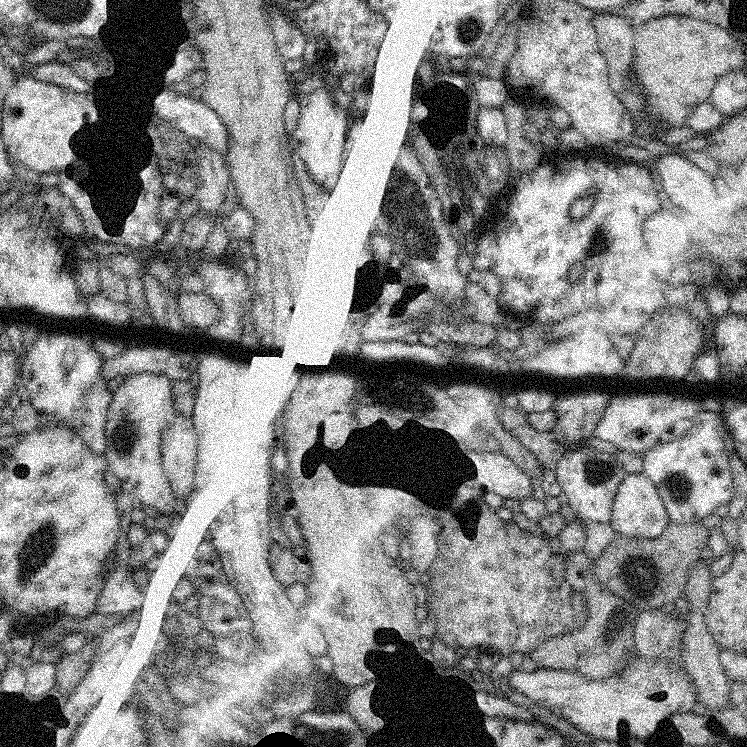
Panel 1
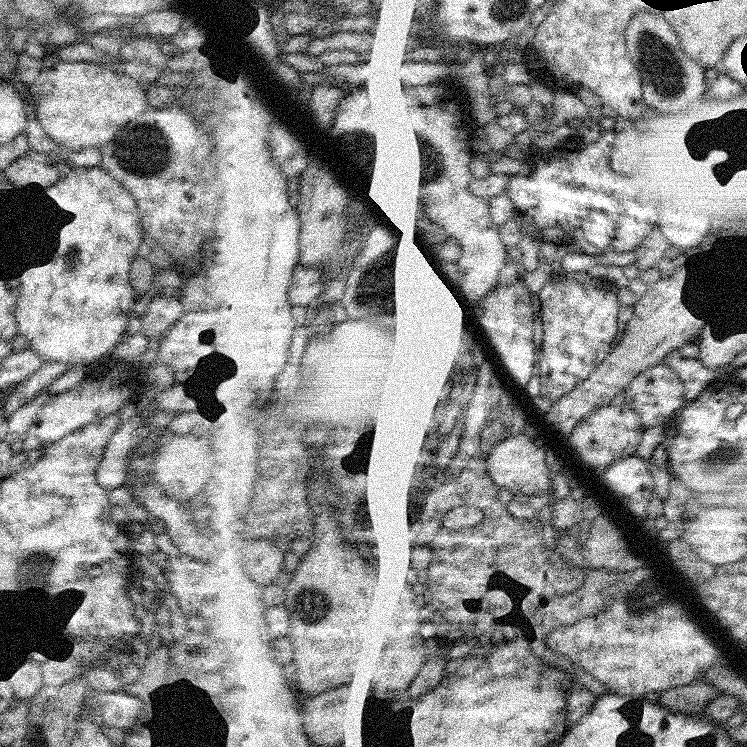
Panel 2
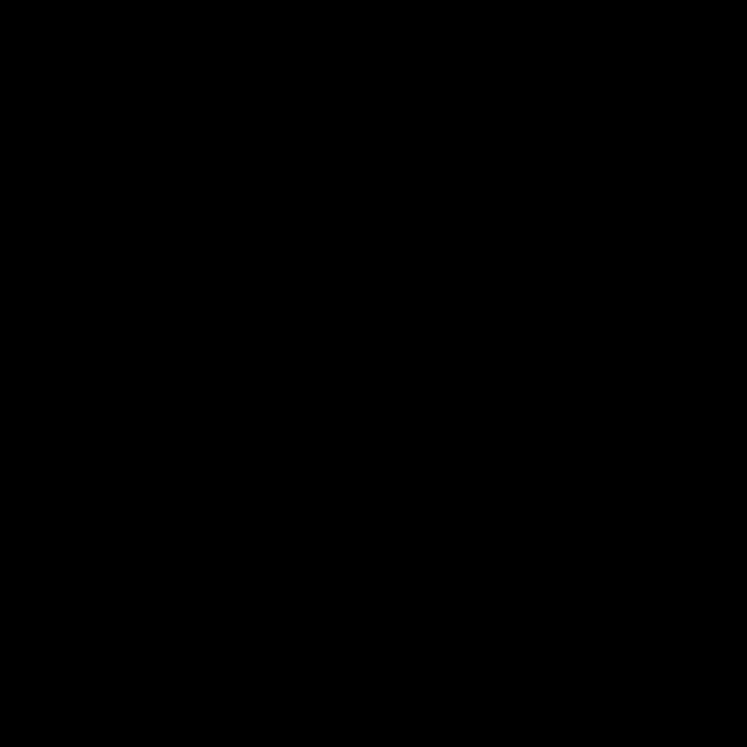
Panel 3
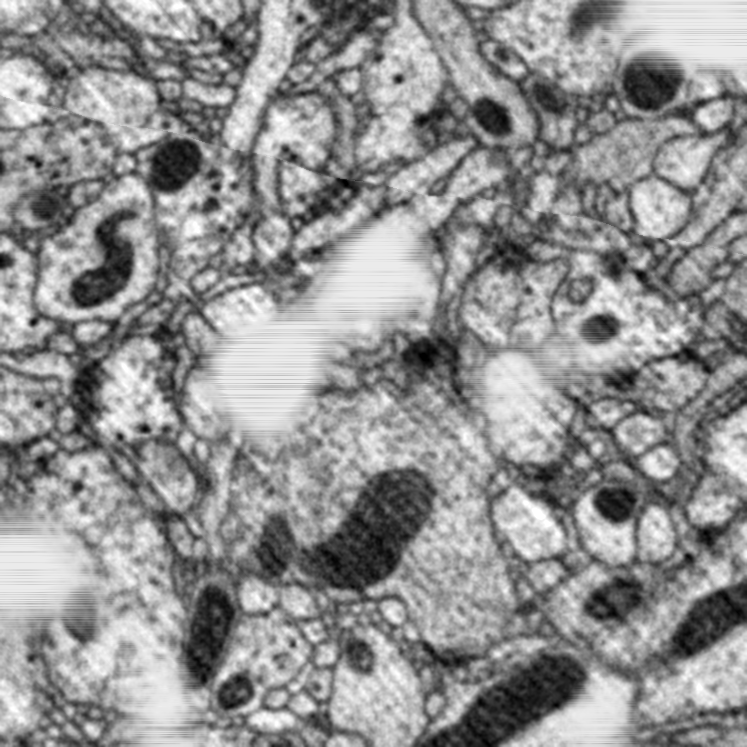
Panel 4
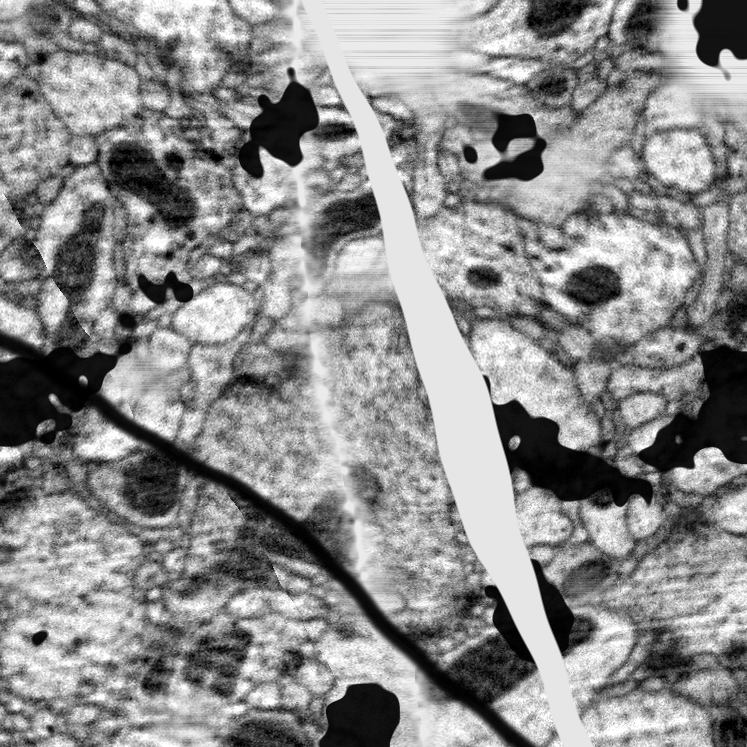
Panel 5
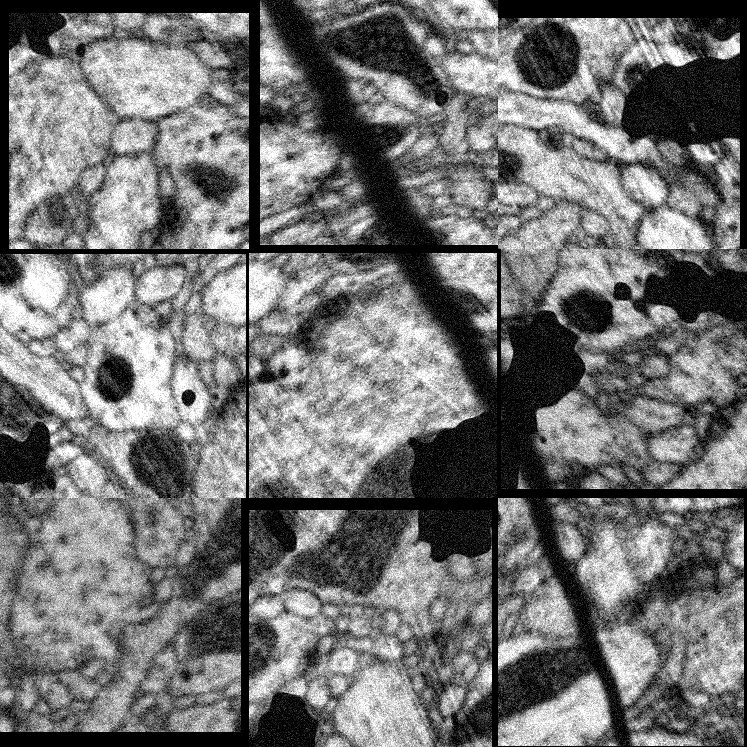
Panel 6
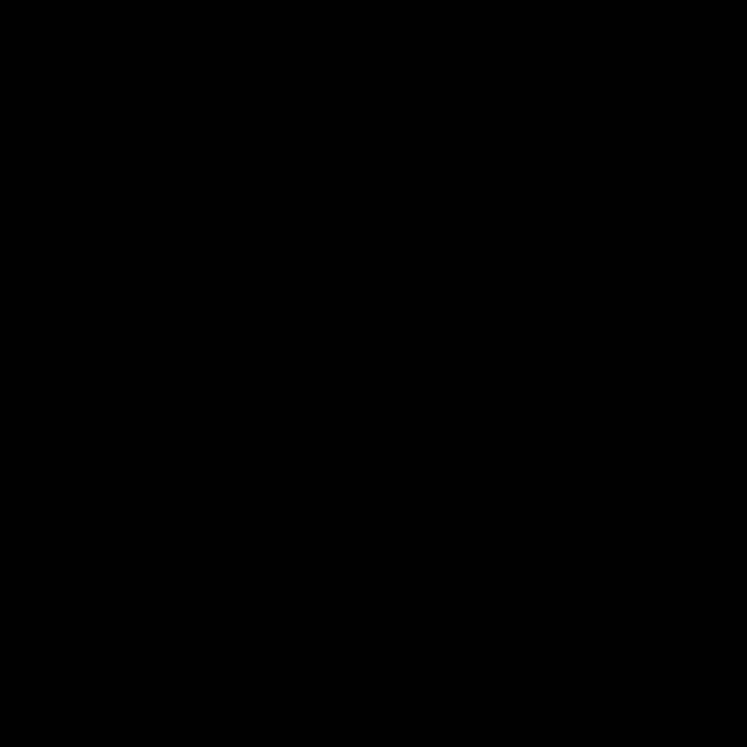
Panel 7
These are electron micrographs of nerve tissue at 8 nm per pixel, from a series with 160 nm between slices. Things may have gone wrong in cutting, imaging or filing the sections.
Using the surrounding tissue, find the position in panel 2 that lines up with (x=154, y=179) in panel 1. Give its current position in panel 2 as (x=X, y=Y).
(x=190, y=159)

